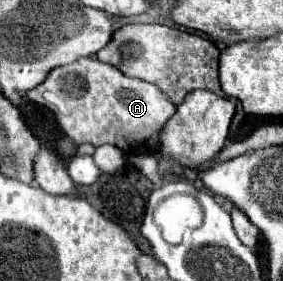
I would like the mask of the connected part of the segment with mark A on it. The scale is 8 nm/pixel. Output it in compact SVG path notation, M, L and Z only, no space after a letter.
M83 58L83 60L77 60L73 64L55 68L55 72L53 74L49 72L47 80L43 84L39 84L37 88L29 90L27 96L33 102L49 108L57 116L61 130L75 144L85 144L85 142L89 142L93 146L113 144L127 154L157 154L161 148L161 138L159 138L161 130L163 130L165 122L177 110L177 106L157 86L143 82L143 80L137 80L137 78L129 78L123 72L119 72L115 66L99 62L97 58Z

